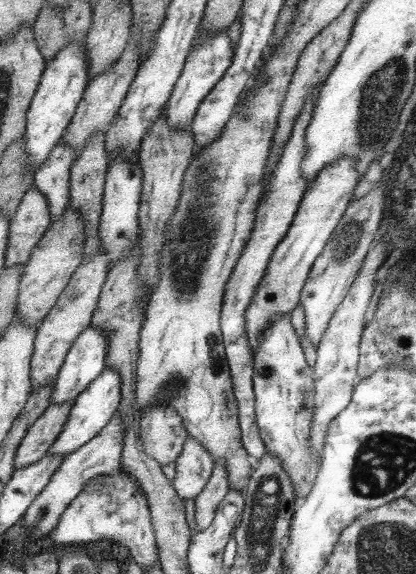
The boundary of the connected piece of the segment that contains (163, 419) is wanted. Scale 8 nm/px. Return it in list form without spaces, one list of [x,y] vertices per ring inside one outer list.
[[[146,406],[139,421],[141,441],[149,457],[164,467],[181,456],[189,430],[173,407]]]

